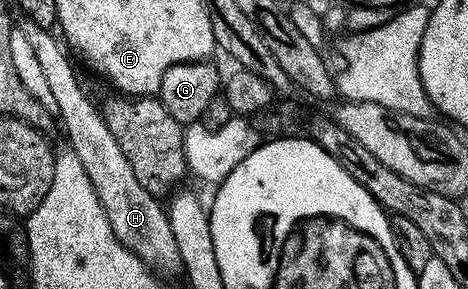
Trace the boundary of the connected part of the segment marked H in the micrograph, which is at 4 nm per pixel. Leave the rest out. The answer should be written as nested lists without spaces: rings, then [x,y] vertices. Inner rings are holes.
[[[24,19],[22,23],[21,30],[25,38],[29,38],[29,46],[33,46],[49,91],[53,93],[54,111],[61,128],[67,131],[70,151],[75,152],[81,166],[85,166],[85,174],[89,174],[89,182],[93,182],[93,190],[97,190],[97,198],[109,218],[109,226],[113,226],[113,234],[156,273],[179,272],[181,263],[177,238],[173,238],[167,209],[156,196],[145,190],[145,186],[141,186],[141,182],[137,182],[133,166],[129,166],[121,146],[117,146],[117,138],[113,138],[113,134],[109,134],[109,126],[105,126],[102,111],[87,97],[87,92],[67,57],[68,49],[60,43],[54,31],[37,26],[28,19]]]

